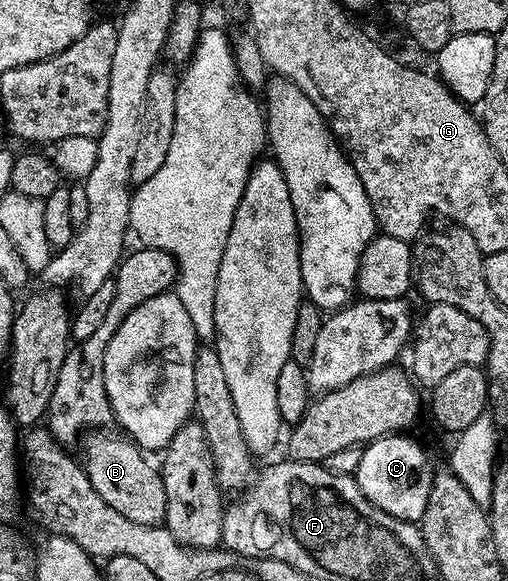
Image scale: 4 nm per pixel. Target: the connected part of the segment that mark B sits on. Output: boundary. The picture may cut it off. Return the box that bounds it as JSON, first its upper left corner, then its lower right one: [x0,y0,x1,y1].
[83,431,167,525]

